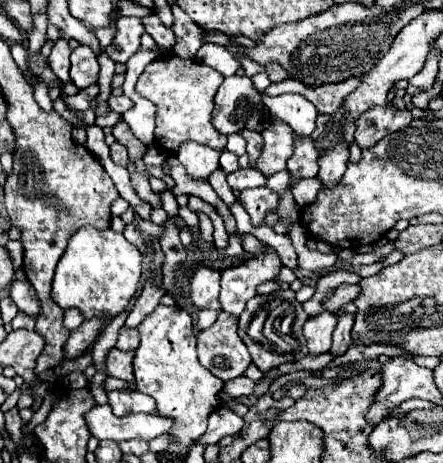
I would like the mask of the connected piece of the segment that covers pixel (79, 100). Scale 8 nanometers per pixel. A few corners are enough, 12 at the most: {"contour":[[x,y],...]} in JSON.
{"contour":[[90,85],[64,102],[72,113],[86,111],[98,95],[98,85]]}

